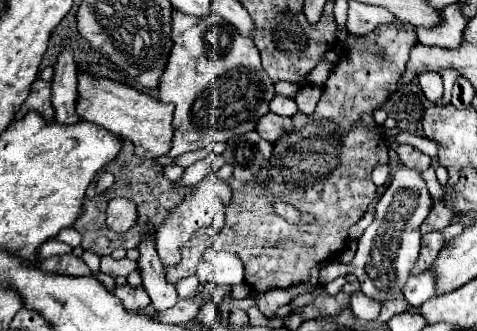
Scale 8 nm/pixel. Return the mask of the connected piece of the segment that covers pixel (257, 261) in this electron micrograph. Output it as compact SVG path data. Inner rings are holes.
M380 24L374 32L368 34L368 40L376 42L378 46L382 46L382 48L386 50L386 56L380 58L380 56L374 56L374 54L368 54L368 52L356 52L356 50L346 50L346 52L342 54L340 62L334 66L334 70L330 72L330 78L326 80L324 94L322 94L322 98L320 98L316 110L314 110L310 116L304 114L304 112L298 112L296 116L292 116L292 120L294 120L294 130L288 132L288 134L284 134L280 140L274 142L274 152L272 152L272 158L270 158L270 178L268 178L264 184L260 184L260 182L240 182L240 180L234 180L234 178L228 180L230 188L232 188L232 200L230 200L230 204L226 206L226 224L224 224L224 228L218 232L218 236L220 236L222 244L224 244L224 248L228 248L230 252L238 254L240 260L244 262L244 268L246 268L244 280L246 280L246 284L248 284L252 290L268 292L268 290L272 290L272 288L288 288L288 286L296 286L296 284L300 284L300 282L306 282L306 280L310 278L310 270L312 270L312 268L320 266L322 262L326 262L328 258L340 254L340 252L346 248L346 244L348 244L348 230L364 216L368 204L370 204L370 202L374 200L374 196L376 196L376 184L372 182L370 174L372 174L372 170L374 170L376 166L388 164L390 158L388 158L388 148L386 148L384 136L378 134L376 122L374 122L374 118L372 118L372 112L374 112L376 108L380 108L380 106L396 92L396 88L398 88L398 84L400 84L400 78L404 76L404 68L406 68L406 62L408 62L410 48L418 42L418 38L416 38L416 32L414 32L412 26L408 26L408 28L398 28L398 26L392 26L392 24ZM276 202L288 202L288 204L296 206L296 208L304 214L306 226L310 228L310 232L298 232L298 228L296 228L294 224L288 224L284 218L280 218L280 216L274 212L274 204L276 204Z

